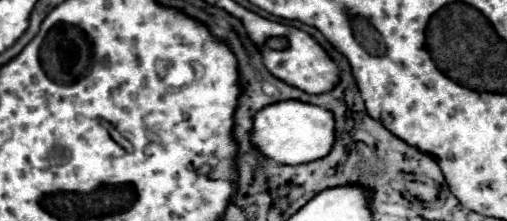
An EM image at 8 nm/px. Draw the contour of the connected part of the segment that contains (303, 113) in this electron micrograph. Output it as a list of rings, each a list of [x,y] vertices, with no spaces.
[[[284,100],[262,108],[254,116],[254,146],[270,160],[280,164],[306,164],[324,158],[336,140],[334,114],[322,106],[306,104],[300,100]]]

